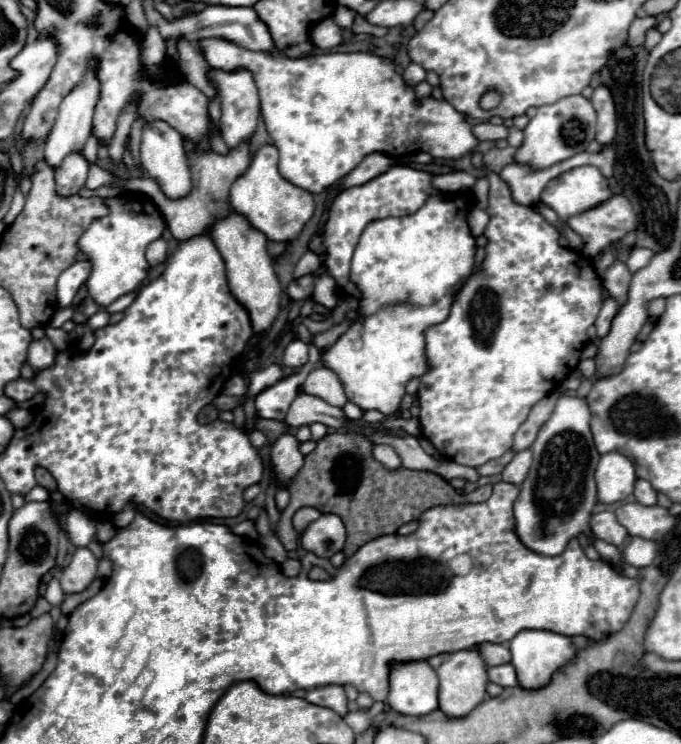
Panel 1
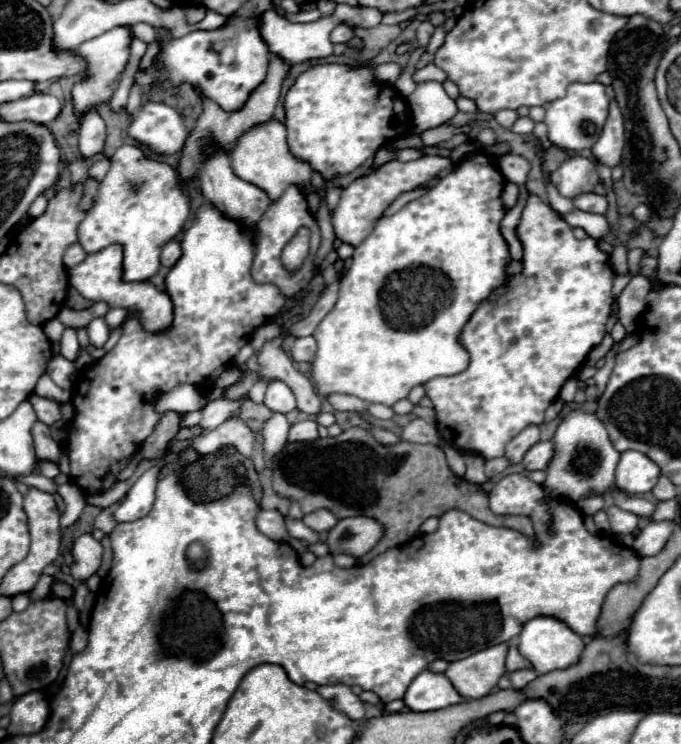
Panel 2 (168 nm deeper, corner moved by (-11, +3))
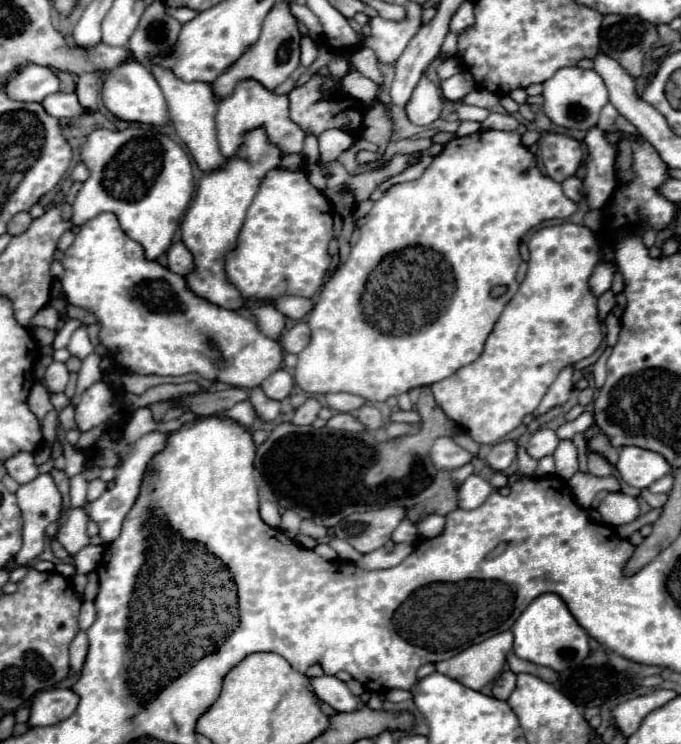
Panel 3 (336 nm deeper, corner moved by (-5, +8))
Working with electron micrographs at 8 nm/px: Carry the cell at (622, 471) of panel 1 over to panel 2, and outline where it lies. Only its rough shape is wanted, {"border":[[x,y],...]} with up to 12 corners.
{"border":[[626,450],[616,486],[628,494],[650,492],[660,468],[646,454]]}

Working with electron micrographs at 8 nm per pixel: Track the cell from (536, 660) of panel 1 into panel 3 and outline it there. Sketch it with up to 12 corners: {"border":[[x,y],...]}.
{"border":[[554,593],[512,625],[514,653],[564,671],[590,651],[588,633]]}

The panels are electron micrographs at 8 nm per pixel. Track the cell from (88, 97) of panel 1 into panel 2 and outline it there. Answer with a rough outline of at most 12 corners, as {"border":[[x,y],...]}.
{"border":[[114,26],[80,54],[88,74],[74,84],[74,106],[102,106],[130,56],[132,26]]}

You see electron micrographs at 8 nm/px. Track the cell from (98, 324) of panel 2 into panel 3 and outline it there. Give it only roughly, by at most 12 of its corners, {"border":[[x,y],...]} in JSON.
{"border":[[86,325],[72,333],[68,351],[84,359],[94,351]]}

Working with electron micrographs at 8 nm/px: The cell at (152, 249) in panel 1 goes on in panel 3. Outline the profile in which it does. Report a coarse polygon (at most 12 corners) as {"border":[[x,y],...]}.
{"border":[[174,243],[168,253],[168,269],[186,275],[194,269],[184,243]]}

